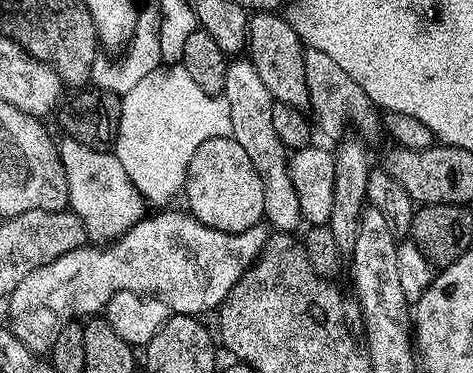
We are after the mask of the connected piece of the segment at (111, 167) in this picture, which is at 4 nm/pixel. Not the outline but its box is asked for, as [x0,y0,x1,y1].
[57,135,144,242]

